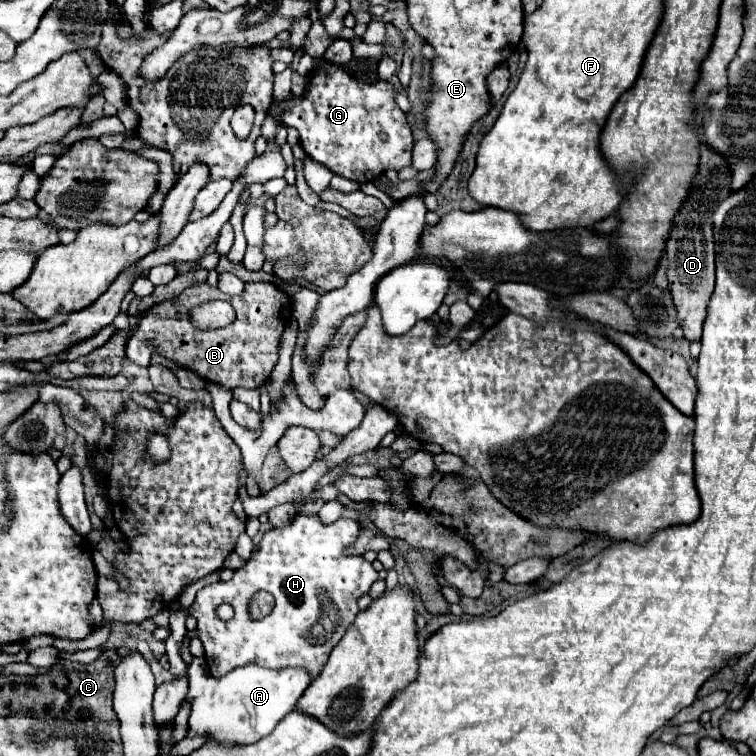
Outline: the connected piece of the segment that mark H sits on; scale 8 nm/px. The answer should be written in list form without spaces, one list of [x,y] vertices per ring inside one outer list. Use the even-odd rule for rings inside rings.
[[[296,516],[292,524],[286,528],[272,528],[268,530],[258,548],[254,546],[248,564],[234,572],[230,582],[214,582],[198,590],[196,600],[188,612],[198,620],[198,638],[206,650],[206,662],[212,676],[224,676],[236,666],[244,666],[256,662],[264,668],[288,668],[288,666],[304,666],[316,678],[324,664],[330,658],[332,648],[340,642],[348,626],[354,622],[356,614],[360,612],[358,600],[368,594],[370,586],[378,580],[378,572],[366,562],[362,556],[344,556],[344,548],[348,548],[360,532],[360,526],[354,520],[336,520],[334,524],[322,524],[318,516]],[[266,590],[276,598],[274,610],[264,616],[262,620],[252,620],[248,612],[250,598]],[[218,604],[230,604],[234,608],[234,618],[220,620],[216,616]]]

